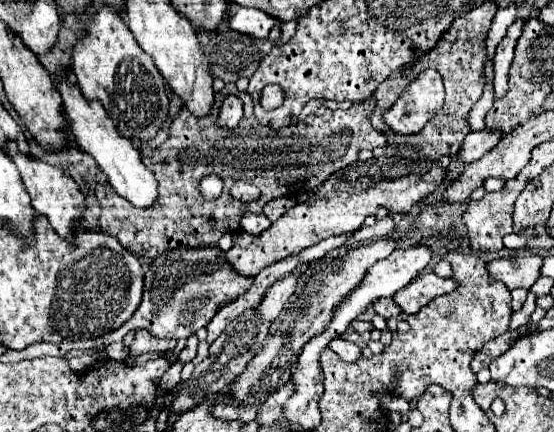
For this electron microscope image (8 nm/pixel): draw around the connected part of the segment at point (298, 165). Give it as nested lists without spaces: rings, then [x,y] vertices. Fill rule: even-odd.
[[[235,83],[225,84],[225,88],[215,94],[213,110],[207,116],[199,118],[185,106],[181,106],[181,110],[177,112],[179,116],[170,125],[167,142],[156,154],[152,154],[154,167],[162,167],[162,162],[167,160],[165,168],[159,168],[159,198],[155,198],[153,206],[137,208],[123,196],[115,194],[111,184],[97,184],[95,196],[101,206],[99,228],[115,236],[129,252],[147,258],[155,258],[165,250],[181,246],[213,246],[223,236],[223,232],[239,230],[241,210],[251,208],[251,202],[243,204],[241,200],[235,200],[231,196],[229,190],[237,180],[255,184],[261,190],[261,196],[257,200],[261,202],[261,206],[265,206],[271,198],[295,196],[295,190],[313,190],[317,184],[321,184],[321,180],[325,180],[325,176],[331,176],[333,172],[353,164],[359,150],[373,150],[377,146],[383,146],[387,142],[385,136],[379,130],[371,128],[369,120],[365,118],[373,110],[373,104],[375,100],[369,98],[347,110],[331,110],[327,106],[321,106],[307,118],[275,132],[257,124],[253,116],[253,102],[247,92],[239,92]],[[225,94],[237,94],[245,104],[243,120],[235,130],[221,130],[215,126],[215,114]],[[205,174],[219,174],[225,182],[221,198],[213,202],[201,200],[199,194],[199,180]]]

